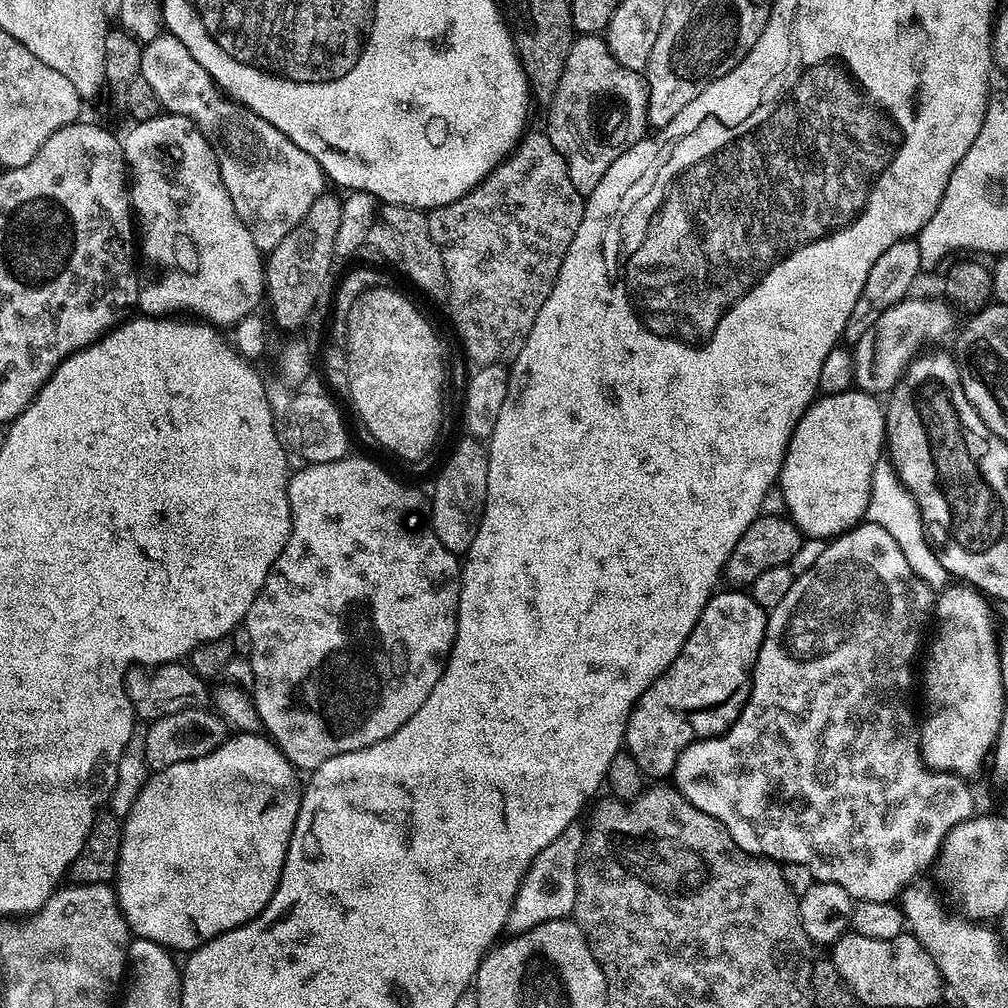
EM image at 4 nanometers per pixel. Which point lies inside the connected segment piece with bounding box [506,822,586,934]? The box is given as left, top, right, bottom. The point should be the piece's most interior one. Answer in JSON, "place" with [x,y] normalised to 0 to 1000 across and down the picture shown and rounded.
{"place":[543,885]}

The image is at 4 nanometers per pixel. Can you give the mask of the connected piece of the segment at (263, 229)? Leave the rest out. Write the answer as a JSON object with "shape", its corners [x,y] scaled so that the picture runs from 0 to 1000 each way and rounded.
{"shape":[[[160,34],[142,45],[138,74],[149,81],[149,86],[153,88],[153,93],[157,93],[157,101],[164,112],[184,115],[204,136],[214,154],[220,181],[228,192],[228,200],[232,200],[232,208],[248,228],[259,251],[269,250],[272,244],[276,244],[276,240],[280,240],[280,236],[284,236],[284,232],[288,232],[288,228],[292,228],[292,224],[296,224],[296,220],[300,220],[300,216],[304,216],[304,208],[312,204],[312,196],[315,196],[323,188],[323,176],[317,168],[317,162],[308,157],[304,149],[292,145],[292,141],[288,141],[288,137],[284,137],[284,133],[280,133],[276,125],[264,121],[264,117],[252,113],[252,109],[248,109],[243,103],[223,94],[218,84],[191,58],[188,50],[181,46],[176,36]]]}

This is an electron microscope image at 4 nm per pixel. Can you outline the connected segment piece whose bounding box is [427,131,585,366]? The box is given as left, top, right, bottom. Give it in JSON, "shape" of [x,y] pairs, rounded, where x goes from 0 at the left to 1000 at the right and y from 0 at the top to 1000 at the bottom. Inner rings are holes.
{"shape":[[[525,130],[517,138],[508,154],[495,163],[480,178],[480,182],[468,187],[458,197],[438,206],[428,207],[424,211],[427,236],[433,241],[435,248],[438,252],[438,264],[444,277],[444,288],[442,291],[444,313],[448,316],[448,325],[452,328],[452,333],[456,336],[456,341],[460,344],[461,351],[469,357],[472,363],[499,362],[501,359],[507,359],[512,356],[526,331],[526,327],[530,323],[530,315],[534,312],[534,308],[538,308],[538,300],[542,300],[542,296],[554,276],[554,268],[558,264],[558,256],[562,256],[562,248],[565,248],[565,240],[569,240],[569,232],[573,232],[573,220],[577,220],[580,195],[573,188],[569,188],[569,181],[565,181],[563,160],[549,145],[543,133],[539,130],[527,131]]]}

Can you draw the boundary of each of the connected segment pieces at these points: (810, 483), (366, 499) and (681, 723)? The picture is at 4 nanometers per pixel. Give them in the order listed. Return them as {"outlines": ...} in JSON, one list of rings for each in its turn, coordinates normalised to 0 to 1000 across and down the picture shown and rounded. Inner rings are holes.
{"outlines":[[[[842,387],[826,393],[814,392],[799,407],[798,414],[786,429],[772,477],[781,511],[799,533],[811,532],[813,538],[817,538],[834,532],[858,515],[865,471],[879,444],[877,406],[878,402],[868,392]]],[[[344,450],[337,456],[319,458],[318,460],[309,460],[299,463],[299,468],[291,467],[286,474],[286,501],[290,511],[290,528],[286,531],[286,537],[282,545],[278,547],[278,552],[273,556],[269,566],[266,567],[264,577],[260,585],[252,593],[245,611],[242,613],[241,622],[246,623],[246,639],[250,642],[248,654],[252,665],[252,681],[248,684],[248,689],[253,695],[255,707],[258,709],[258,717],[264,723],[265,729],[269,731],[275,742],[282,747],[282,751],[290,757],[295,764],[309,764],[319,760],[327,752],[335,748],[347,748],[351,744],[359,744],[371,740],[375,736],[387,733],[402,718],[411,712],[411,708],[427,692],[427,685],[437,675],[440,667],[440,660],[444,658],[444,650],[448,648],[448,638],[452,632],[452,606],[456,596],[456,568],[458,566],[457,557],[453,549],[442,546],[438,538],[431,530],[427,519],[426,509],[423,507],[423,496],[417,493],[417,488],[413,484],[404,484],[401,480],[396,480],[387,469],[381,464],[376,464],[369,456],[364,456],[361,452],[350,452]],[[300,603],[306,603],[306,611],[310,613],[308,621],[308,633],[315,637],[315,641],[323,643],[323,655],[327,657],[327,673],[333,675],[333,665],[337,673],[337,681],[325,681],[329,687],[321,687],[329,690],[329,696],[325,700],[325,694],[319,694],[323,698],[319,706],[315,704],[288,704],[288,679],[294,675],[294,651],[304,653],[304,631],[296,629],[294,631],[294,609],[300,609]]],[[[738,585],[711,586],[702,596],[673,653],[654,673],[633,692],[627,701],[623,719],[619,725],[618,741],[633,756],[640,771],[666,771],[671,764],[671,757],[677,747],[691,732],[709,732],[717,730],[729,714],[734,713],[734,706],[742,689],[746,688],[746,665],[758,636],[758,626],[762,620],[759,604],[746,595]]]]}

